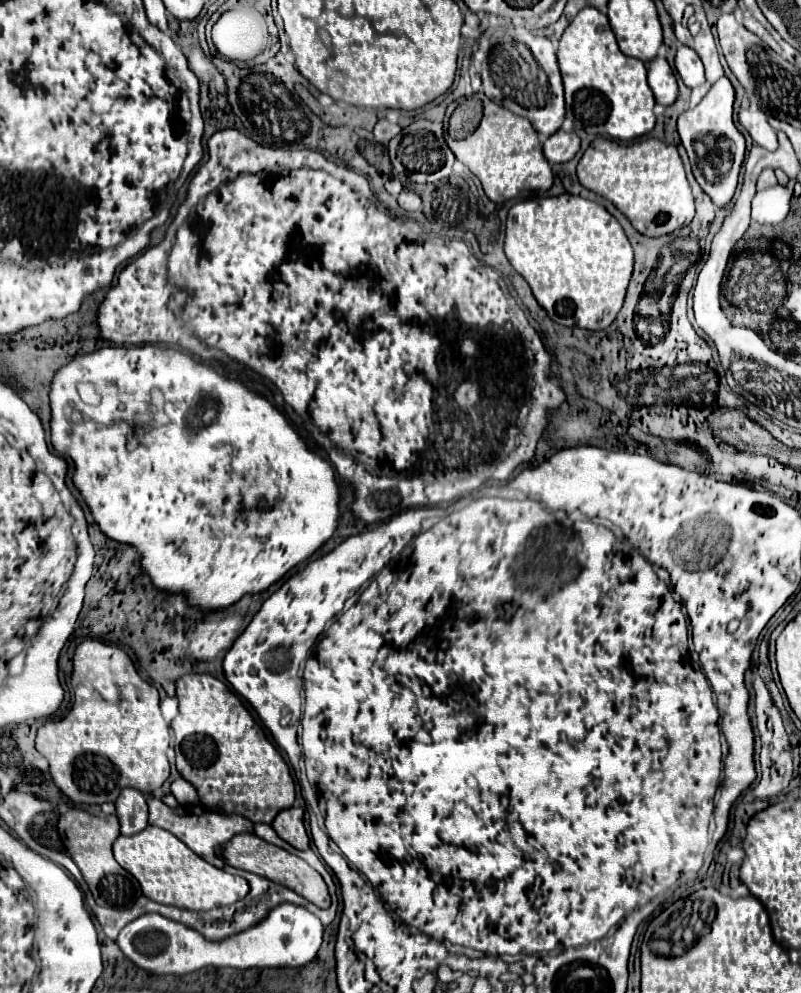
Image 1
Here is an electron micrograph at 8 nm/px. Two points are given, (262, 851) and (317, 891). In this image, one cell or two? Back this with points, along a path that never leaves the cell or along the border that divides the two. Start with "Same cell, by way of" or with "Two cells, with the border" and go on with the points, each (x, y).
Same cell, by way of (274, 862), (292, 867)

